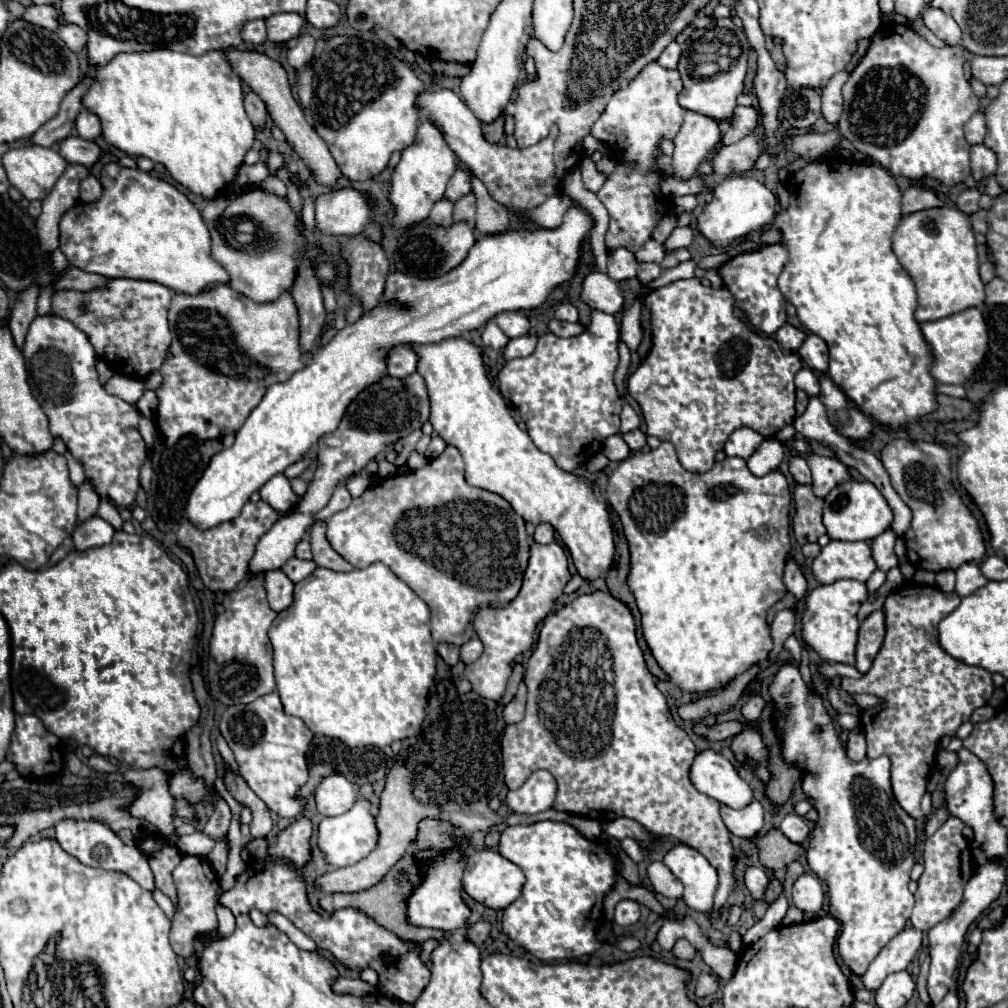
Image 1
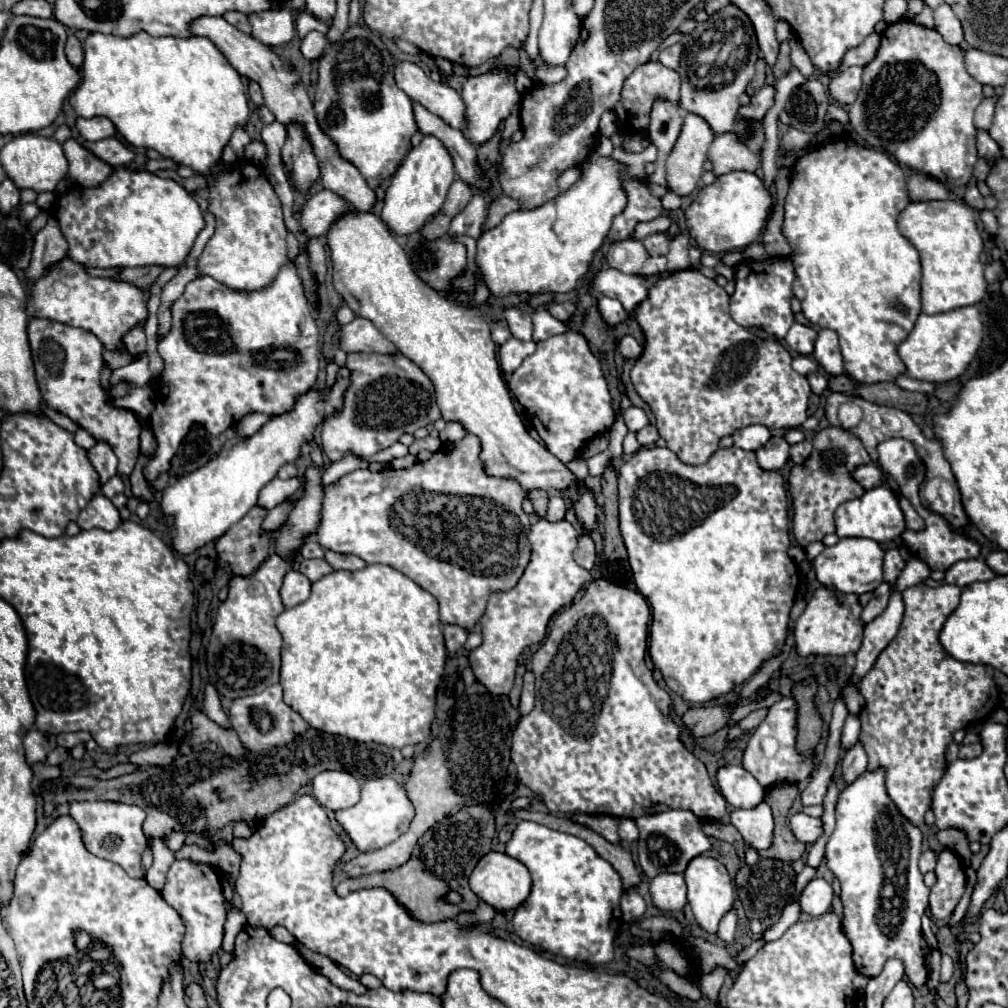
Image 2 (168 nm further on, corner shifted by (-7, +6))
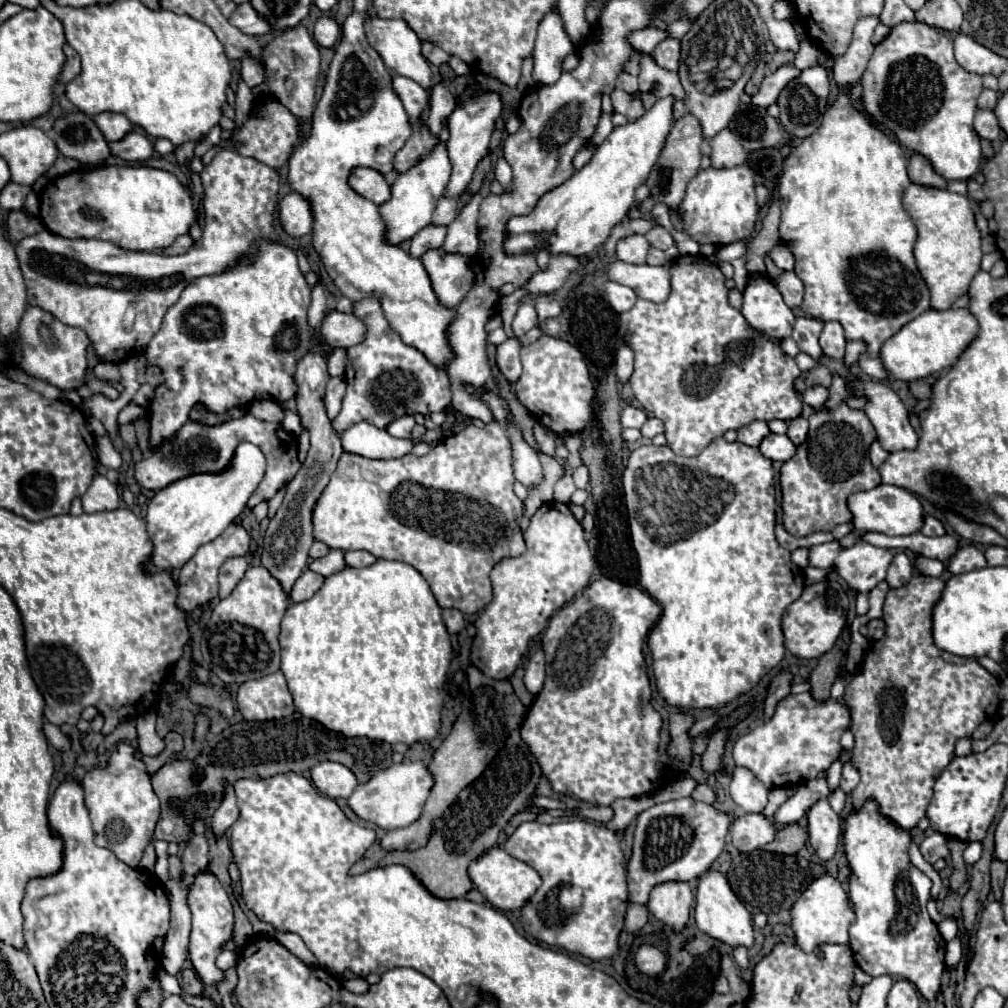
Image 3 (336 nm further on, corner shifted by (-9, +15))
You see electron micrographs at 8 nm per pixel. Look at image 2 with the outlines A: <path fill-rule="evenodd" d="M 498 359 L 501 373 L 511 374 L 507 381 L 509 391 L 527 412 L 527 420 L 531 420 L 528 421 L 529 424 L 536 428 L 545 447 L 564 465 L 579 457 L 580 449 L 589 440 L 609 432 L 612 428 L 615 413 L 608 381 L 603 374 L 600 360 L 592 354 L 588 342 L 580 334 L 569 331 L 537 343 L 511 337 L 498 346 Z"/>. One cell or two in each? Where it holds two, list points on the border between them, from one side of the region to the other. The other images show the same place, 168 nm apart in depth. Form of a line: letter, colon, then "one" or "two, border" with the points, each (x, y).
A: two, border (537, 343), (535, 350), (519, 364), (512, 374)

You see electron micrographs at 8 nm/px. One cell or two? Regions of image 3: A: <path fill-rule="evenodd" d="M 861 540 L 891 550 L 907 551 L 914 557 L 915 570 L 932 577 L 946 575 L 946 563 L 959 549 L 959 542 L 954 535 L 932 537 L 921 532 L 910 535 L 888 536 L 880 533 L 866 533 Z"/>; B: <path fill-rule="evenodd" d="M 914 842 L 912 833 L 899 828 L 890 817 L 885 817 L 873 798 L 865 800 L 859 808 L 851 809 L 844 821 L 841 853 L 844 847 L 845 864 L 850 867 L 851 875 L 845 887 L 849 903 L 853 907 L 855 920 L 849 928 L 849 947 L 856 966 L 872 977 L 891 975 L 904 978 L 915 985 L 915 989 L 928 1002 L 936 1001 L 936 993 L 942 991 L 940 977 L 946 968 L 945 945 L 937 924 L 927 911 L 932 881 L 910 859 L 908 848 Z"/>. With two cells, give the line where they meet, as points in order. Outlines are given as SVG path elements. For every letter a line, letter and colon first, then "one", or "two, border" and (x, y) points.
A: two, border (913, 556), (918, 553), (942, 560), (945, 563)
B: one

